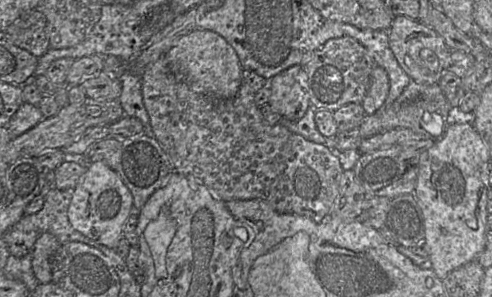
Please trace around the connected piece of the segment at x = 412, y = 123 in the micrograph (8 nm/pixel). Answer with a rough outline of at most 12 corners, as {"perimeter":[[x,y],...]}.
{"perimeter":[[411,81],[374,114],[383,131],[408,128],[431,136],[424,113],[446,121],[450,108],[438,83]]}

